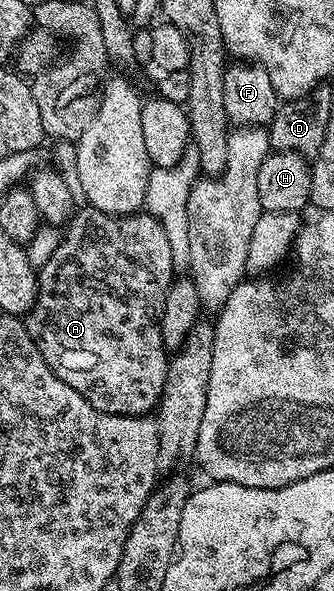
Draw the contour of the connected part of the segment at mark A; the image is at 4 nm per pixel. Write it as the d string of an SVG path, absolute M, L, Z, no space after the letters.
M79 208L65 226L52 259L48 259L48 263L41 265L37 274L38 298L34 301L34 306L30 308L29 313L25 314L24 320L27 331L32 335L40 355L44 355L48 367L57 377L64 379L64 383L68 383L68 387L72 387L72 391L80 391L80 395L84 395L84 399L88 399L88 403L92 403L92 407L96 407L100 411L118 413L121 417L137 417L149 414L157 406L159 399L162 398L168 364L168 350L164 339L160 339L158 315L164 307L164 295L168 291L168 287L176 280L172 251L168 248L168 239L164 235L164 227L160 227L157 219L145 211L117 217L116 215L108 215L99 209Z

